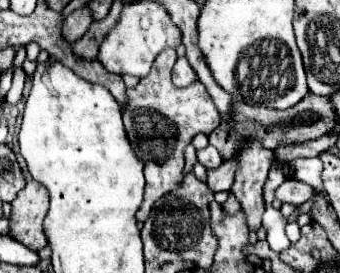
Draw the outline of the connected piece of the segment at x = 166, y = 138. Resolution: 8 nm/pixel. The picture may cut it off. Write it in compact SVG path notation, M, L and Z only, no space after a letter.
M165 49L153 61L153 67L147 77L139 81L135 89L127 89L127 105L123 107L123 123L127 137L145 161L145 199L137 211L137 221L145 221L155 205L155 201L173 189L177 189L183 181L183 149L191 143L197 133L211 133L219 123L221 115L217 113L213 99L207 89L197 81L185 89L179 89L171 83L171 69L177 55L175 49Z

